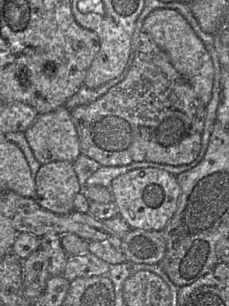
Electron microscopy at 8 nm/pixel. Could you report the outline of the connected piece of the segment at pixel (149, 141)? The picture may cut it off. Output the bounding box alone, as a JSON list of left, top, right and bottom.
[71,32,206,166]

